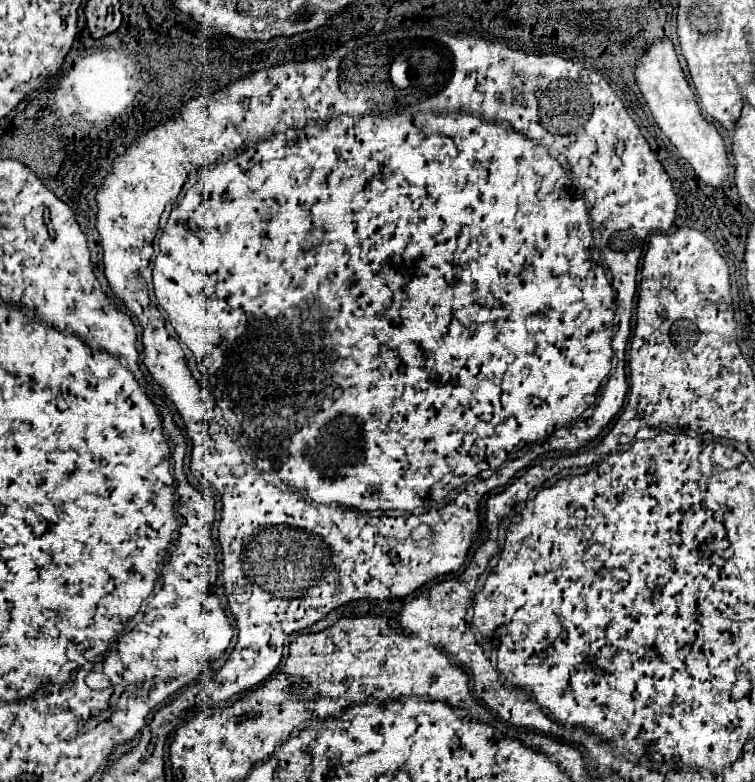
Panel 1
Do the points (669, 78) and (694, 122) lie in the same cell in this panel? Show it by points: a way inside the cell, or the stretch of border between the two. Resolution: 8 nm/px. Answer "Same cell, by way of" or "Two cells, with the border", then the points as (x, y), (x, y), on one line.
Same cell, by way of (671, 104)

